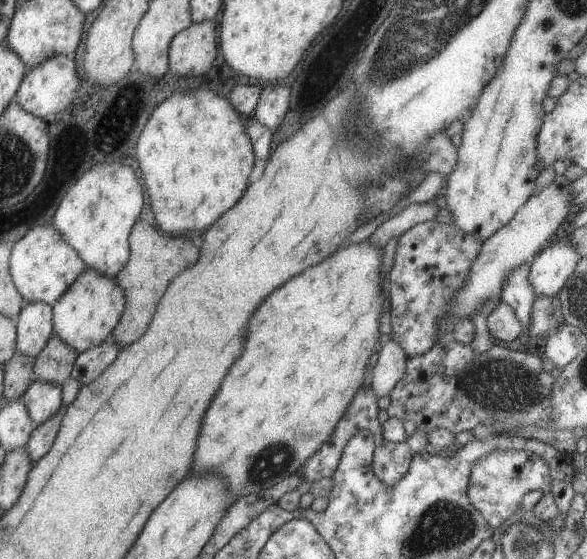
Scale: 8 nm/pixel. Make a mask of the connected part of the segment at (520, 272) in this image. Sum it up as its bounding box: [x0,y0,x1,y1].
[500,262,537,335]

